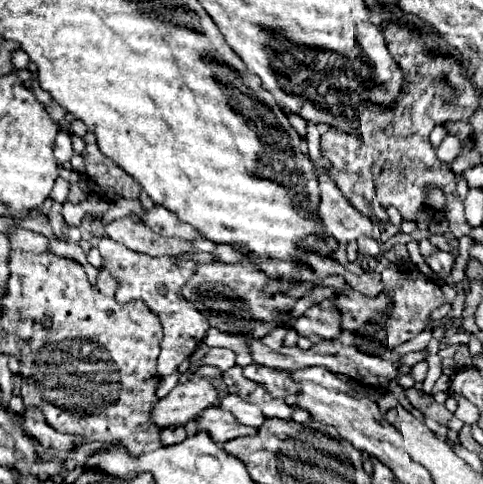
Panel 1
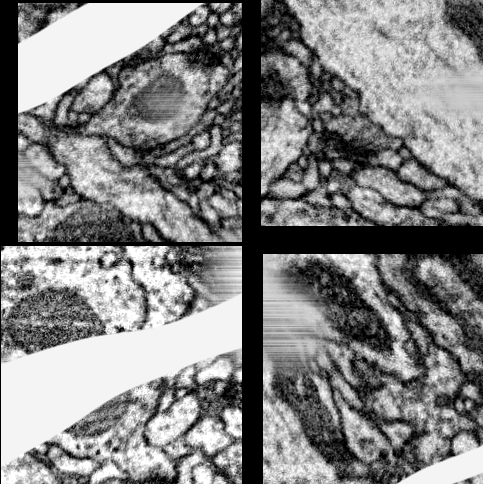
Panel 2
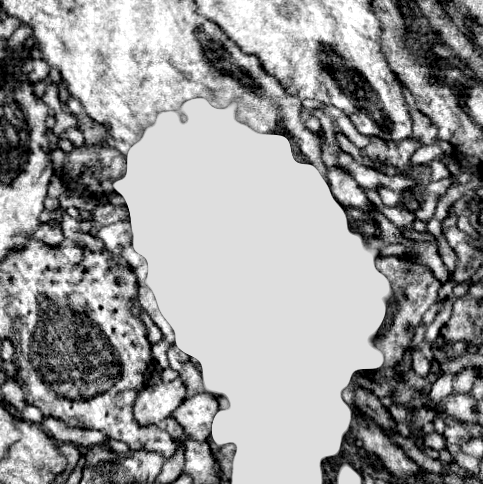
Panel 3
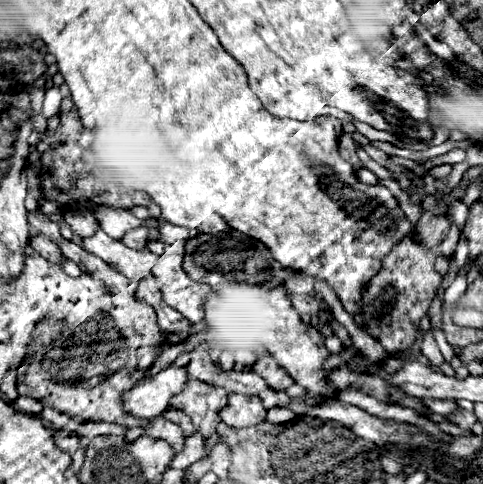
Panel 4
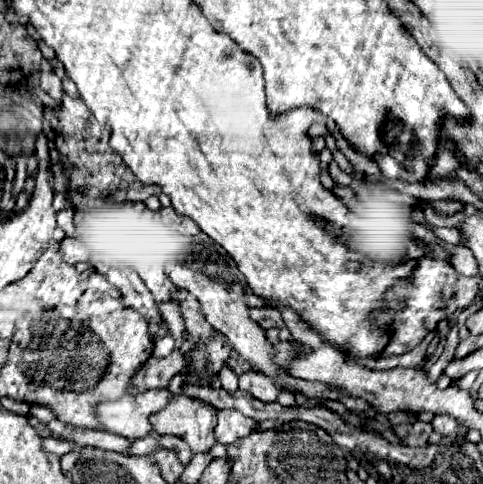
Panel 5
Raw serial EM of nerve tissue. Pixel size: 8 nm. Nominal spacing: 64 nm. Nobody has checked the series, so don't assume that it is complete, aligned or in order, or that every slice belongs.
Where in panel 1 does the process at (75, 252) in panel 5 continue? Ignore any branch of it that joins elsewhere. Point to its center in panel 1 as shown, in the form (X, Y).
(20, 239)

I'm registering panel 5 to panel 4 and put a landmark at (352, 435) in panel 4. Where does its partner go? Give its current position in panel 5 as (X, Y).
(329, 436)

